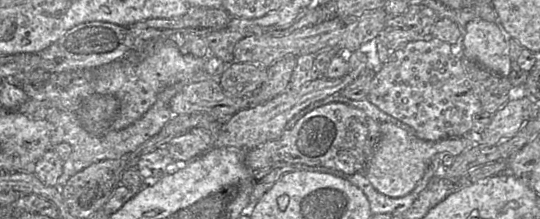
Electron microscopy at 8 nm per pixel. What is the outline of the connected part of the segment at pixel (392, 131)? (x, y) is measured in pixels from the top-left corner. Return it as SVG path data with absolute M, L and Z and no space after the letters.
M381 123L380 138L363 173L378 192L391 198L404 197L417 186L436 154L448 152L456 157L476 143L477 138L468 135L427 141L409 134L394 123Z

